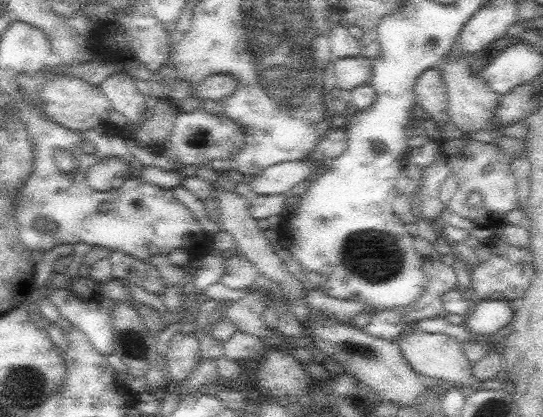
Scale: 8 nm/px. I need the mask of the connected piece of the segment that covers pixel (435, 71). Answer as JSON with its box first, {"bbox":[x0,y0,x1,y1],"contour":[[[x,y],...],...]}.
{"bbox":[413,66,449,126],"contour":[[[433,66],[417,78],[413,98],[417,102],[417,106],[415,106],[417,114],[431,118],[439,126],[449,122],[449,114],[447,114],[449,102],[447,102],[443,76],[441,76],[441,66]]]}

